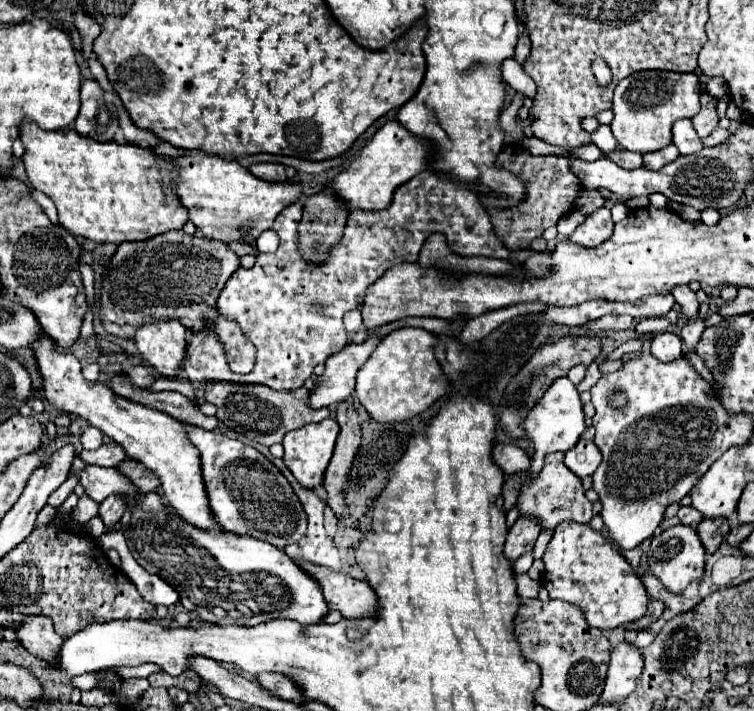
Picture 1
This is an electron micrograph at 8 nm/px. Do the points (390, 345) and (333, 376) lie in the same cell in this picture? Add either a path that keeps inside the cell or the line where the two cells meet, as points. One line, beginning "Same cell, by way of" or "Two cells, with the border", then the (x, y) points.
Two cells, with the border (354, 395), (357, 372), (367, 362), (382, 337)

